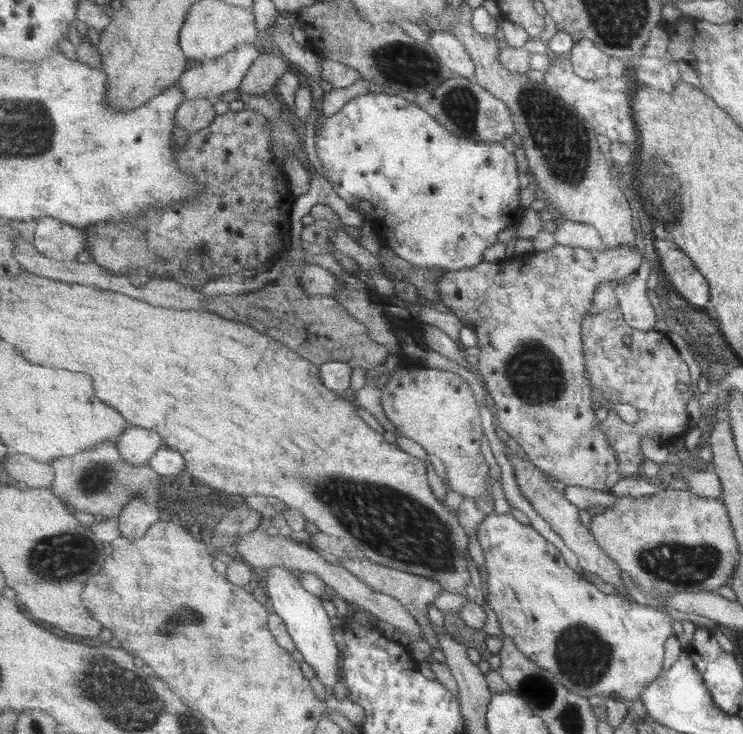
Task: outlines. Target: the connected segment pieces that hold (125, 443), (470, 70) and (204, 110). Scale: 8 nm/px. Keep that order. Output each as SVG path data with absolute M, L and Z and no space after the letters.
M132 425L115 444L118 444L124 459L140 466L151 461L165 443L159 433Z
M443 32L429 34L429 48L436 50L440 61L453 74L477 81L477 65L467 46L454 34Z
M186 99L177 114L178 126L190 131L201 131L208 128L217 118L214 100Z

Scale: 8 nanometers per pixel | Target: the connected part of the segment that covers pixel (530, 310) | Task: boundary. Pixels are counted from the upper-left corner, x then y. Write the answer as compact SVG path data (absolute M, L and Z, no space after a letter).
M558 245L549 251L539 251L527 254L521 262L511 262L502 260L500 262L484 261L474 268L464 268L464 270L448 270L444 280L440 282L440 295L442 301L446 304L456 316L462 318L464 324L478 335L478 347L481 350L479 355L479 365L477 370L483 375L487 388L495 399L498 409L497 418L500 426L506 431L527 453L529 459L537 464L541 470L549 476L565 483L568 486L584 486L598 491L606 491L619 483L622 478L616 453L613 452L612 446L608 442L604 429L601 428L601 422L596 416L592 407L596 400L594 384L590 382L589 365L586 364L586 342L585 342L585 322L590 316L590 308L594 307L594 294L598 291L600 283L610 281L612 283L625 280L632 272L636 272L642 264L642 254L638 247L622 245L614 248L607 248L606 252L598 249L576 248L574 245Z

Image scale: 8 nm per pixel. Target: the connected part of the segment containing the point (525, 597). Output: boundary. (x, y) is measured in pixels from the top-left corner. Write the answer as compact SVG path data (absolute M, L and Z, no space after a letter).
M511 511L488 515L480 525L479 540L483 545L488 573L487 602L496 612L502 630L516 641L530 659L551 670L558 680L584 697L618 697L636 701L662 672L664 643L673 634L673 618L665 609L649 603L643 606L624 598L604 593L586 580L583 572L568 566L566 556L548 542L534 526L520 522Z

